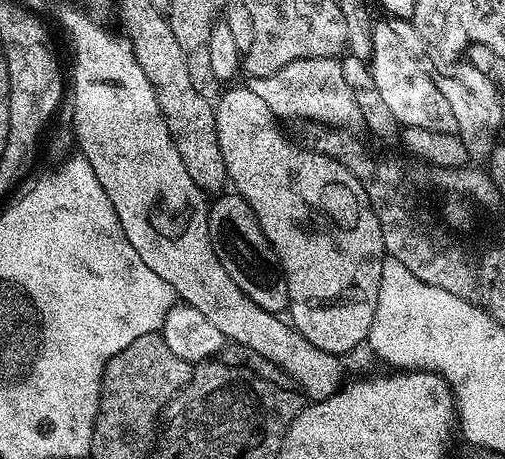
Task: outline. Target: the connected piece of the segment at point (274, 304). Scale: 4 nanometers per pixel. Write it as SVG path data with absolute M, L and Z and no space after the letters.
M224 193L213 199L216 200L211 200L208 208L208 236L218 261L222 261L222 269L230 273L230 281L234 281L254 305L273 313L283 312L288 306L288 287L284 284L280 264L271 254L263 255L258 248L248 244L248 239L264 239L256 214L241 195Z

